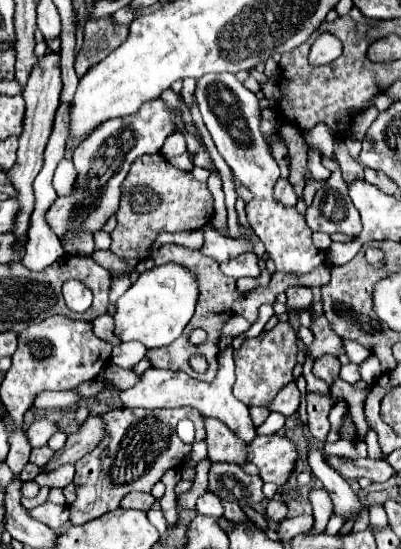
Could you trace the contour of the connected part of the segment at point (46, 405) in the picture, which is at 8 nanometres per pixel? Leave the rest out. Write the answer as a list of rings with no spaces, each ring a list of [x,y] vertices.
[[[42,392],[34,400],[36,410],[56,410],[56,408],[68,408],[76,404],[80,396],[76,392]]]

